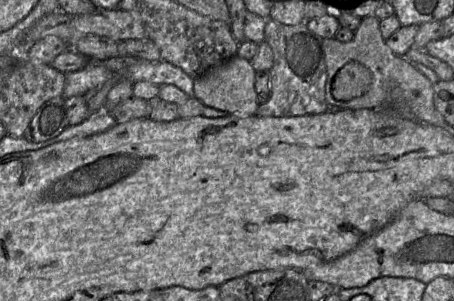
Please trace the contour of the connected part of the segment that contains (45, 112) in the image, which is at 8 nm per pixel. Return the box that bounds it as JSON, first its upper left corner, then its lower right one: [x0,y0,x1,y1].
[24,96,69,143]

